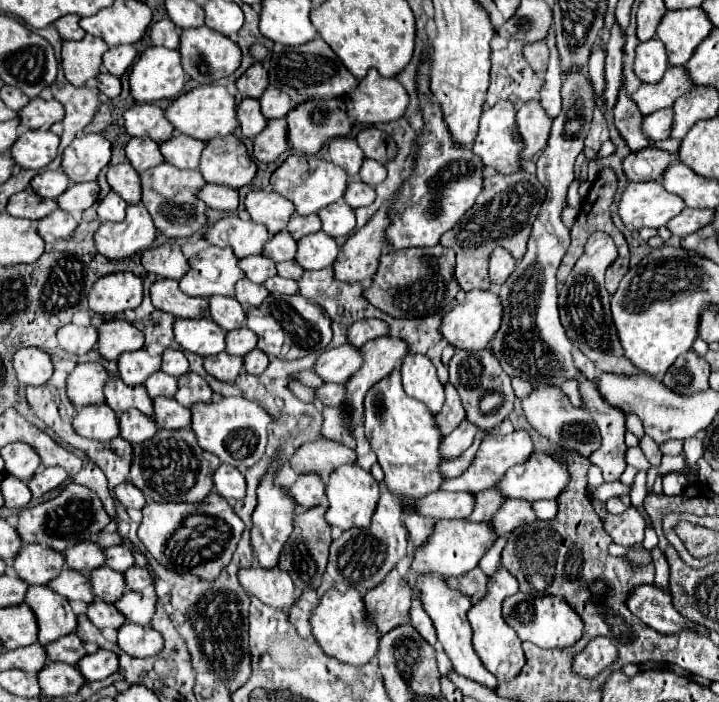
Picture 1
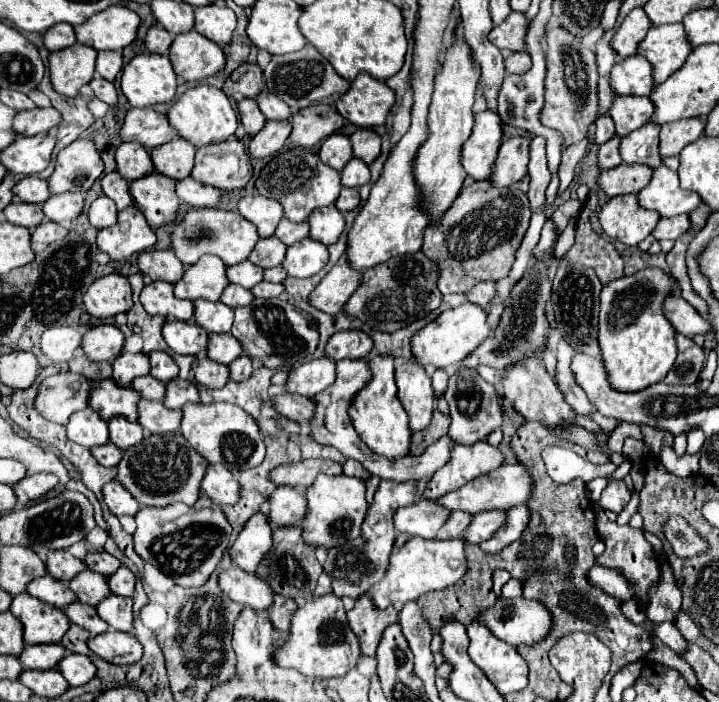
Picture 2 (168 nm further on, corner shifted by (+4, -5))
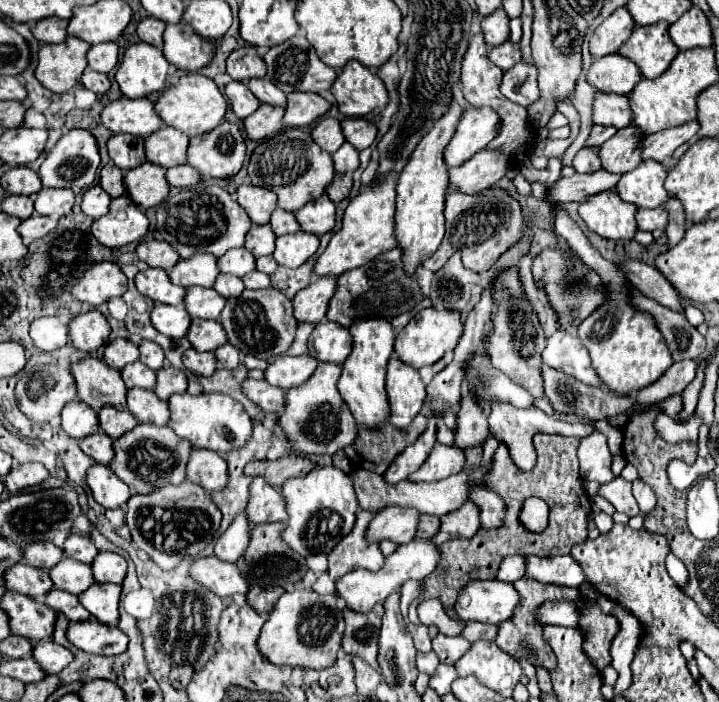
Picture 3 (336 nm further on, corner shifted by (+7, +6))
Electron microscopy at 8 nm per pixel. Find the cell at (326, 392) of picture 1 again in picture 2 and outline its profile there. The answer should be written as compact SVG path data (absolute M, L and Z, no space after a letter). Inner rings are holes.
M293 393L277 395L277 397L273 397L273 403L281 415L295 419L299 423L315 417L315 401L309 397L303 397L303 395L293 395Z

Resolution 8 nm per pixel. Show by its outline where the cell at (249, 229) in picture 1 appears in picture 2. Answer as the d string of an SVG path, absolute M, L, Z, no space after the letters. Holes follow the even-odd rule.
M211 207L211 209L191 209L185 215L185 219L177 223L171 235L171 241L173 241L175 255L183 259L185 265L197 263L205 253L221 257L225 265L237 265L249 257L251 249L259 241L259 235L257 235L257 229L239 213Z

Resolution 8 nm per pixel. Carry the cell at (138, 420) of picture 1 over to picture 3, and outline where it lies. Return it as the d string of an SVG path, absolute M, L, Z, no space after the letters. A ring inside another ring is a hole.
M104 406L98 412L98 420L100 420L102 430L114 440L136 426L136 418L128 410L118 410L118 408L112 408L112 406Z

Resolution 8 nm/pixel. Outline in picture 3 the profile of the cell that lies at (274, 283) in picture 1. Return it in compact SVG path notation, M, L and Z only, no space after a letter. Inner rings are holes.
M258 270L248 272L248 276L244 276L242 280L244 280L244 286L246 286L246 288L250 288L250 290L270 288L270 276L268 276L268 274L264 274L264 272L258 272Z

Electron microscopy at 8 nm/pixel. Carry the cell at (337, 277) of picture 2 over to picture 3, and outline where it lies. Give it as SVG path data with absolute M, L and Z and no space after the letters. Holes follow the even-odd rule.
M336 278L316 280L292 298L294 318L298 324L302 322L318 324L324 320L324 312L328 310L328 300L332 298L332 292L336 288L334 284L336 284Z

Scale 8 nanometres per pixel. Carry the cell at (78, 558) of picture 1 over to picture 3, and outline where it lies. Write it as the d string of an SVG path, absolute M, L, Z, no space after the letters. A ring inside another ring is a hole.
M48 542L48 544L28 544L22 550L22 558L34 568L50 570L52 566L56 566L64 558L64 552L62 552L62 548L54 546L52 542Z

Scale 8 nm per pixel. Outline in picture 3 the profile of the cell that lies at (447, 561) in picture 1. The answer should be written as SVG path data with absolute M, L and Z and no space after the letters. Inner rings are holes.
M412 540L408 544L398 546L396 552L384 560L384 566L378 572L356 570L356 572L350 572L350 574L338 578L336 580L336 594L344 602L346 608L366 614L366 612L370 612L374 608L376 602L384 602L392 592L398 592L400 586L406 580L426 578L436 568L438 560L440 560L438 548L430 540Z

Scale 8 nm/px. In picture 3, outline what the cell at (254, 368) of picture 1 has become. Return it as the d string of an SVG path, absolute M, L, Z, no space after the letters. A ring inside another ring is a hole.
M232 344L220 346L214 354L216 354L216 360L228 370L232 370L232 368L236 368L240 364L240 352L236 348L232 348Z

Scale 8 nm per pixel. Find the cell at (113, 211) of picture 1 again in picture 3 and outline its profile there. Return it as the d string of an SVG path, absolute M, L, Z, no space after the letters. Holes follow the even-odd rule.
M98 184L90 186L82 196L82 212L94 220L104 216L108 212L108 206L110 206L110 196Z

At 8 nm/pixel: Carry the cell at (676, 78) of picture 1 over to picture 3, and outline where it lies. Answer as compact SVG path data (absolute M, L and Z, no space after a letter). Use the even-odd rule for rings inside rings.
M598 92L594 96L594 108L592 108L592 122L602 126L614 126L624 128L630 124L630 108L626 96L608 96Z

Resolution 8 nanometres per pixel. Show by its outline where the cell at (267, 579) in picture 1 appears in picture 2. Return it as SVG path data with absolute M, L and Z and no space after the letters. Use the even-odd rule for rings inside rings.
M229 567L219 575L221 591L233 601L253 607L253 609L269 609L273 605L273 589L271 585L257 577L255 573L241 571L239 567Z

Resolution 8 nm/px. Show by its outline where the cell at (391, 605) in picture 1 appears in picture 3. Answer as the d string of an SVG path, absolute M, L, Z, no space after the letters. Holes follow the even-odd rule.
M352 610L342 612L346 630L342 638L342 648L350 656L366 660L372 668L378 668L378 636L380 636L380 616L372 610L368 614L358 614Z

